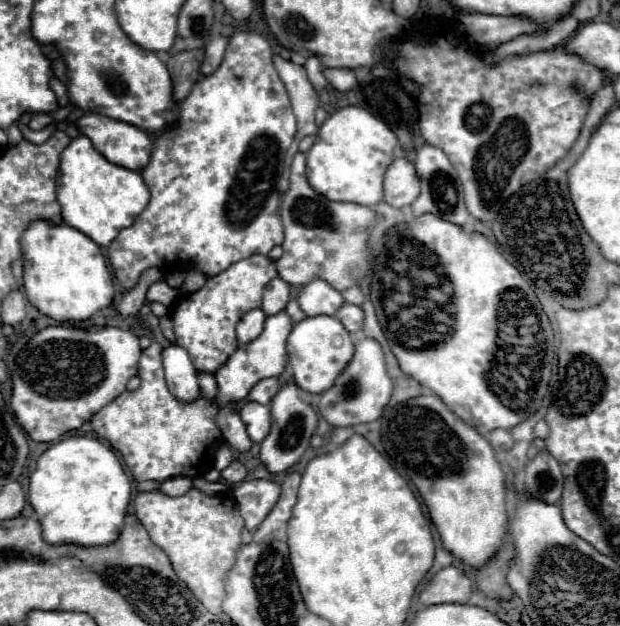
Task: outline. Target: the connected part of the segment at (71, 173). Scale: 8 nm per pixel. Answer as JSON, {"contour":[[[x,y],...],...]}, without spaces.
{"contour":[[[85,135],[73,139],[61,155],[57,195],[63,223],[85,233],[101,247],[107,247],[121,229],[129,227],[149,201],[149,191],[141,173],[109,163],[99,151],[95,151],[93,143]]]}

